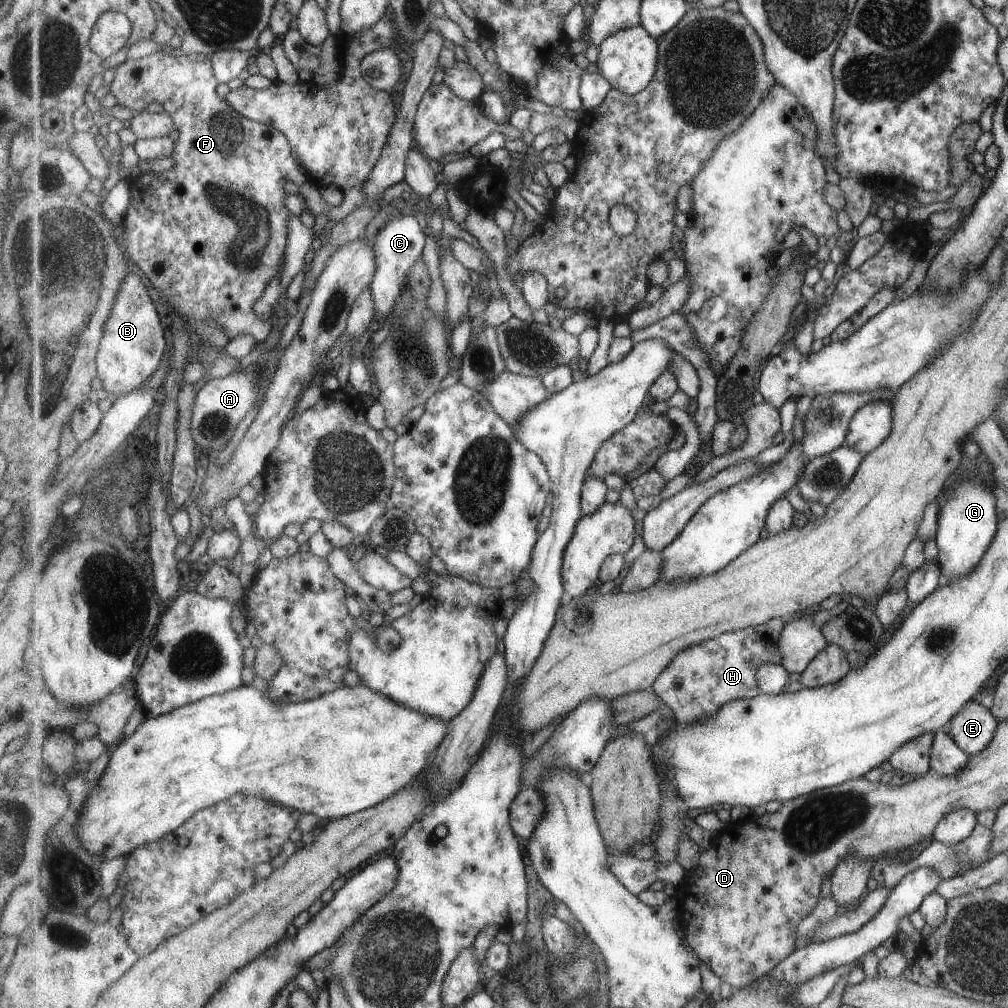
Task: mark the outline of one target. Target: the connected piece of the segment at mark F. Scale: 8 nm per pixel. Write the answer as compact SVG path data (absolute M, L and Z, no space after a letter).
M162 50L156 51L140 59L127 59L123 64L120 64L116 68L113 81L111 83L110 90L112 94L117 98L117 104L130 108L133 110L142 110L151 104L151 102L157 102L162 104L165 111L167 111L176 124L176 149L174 150L173 158L176 161L176 165L166 171L160 173L146 173L137 177L129 177L129 189L130 198L129 204L126 208L126 213L123 217L121 224L124 227L122 234L122 246L125 250L128 260L137 266L137 271L141 271L146 274L153 286L157 289L159 296L163 299L163 302L167 304L167 311L178 311L181 315L187 318L187 323L184 323L185 328L190 328L193 322L209 322L211 324L217 324L224 331L229 340L241 336L241 334L251 334L259 343L262 343L271 328L275 325L274 321L263 322L255 310L253 310L253 304L263 296L265 288L269 286L269 282L273 278L278 278L283 274L283 267L285 267L286 248L288 245L289 234L289 218L291 218L292 212L287 208L285 204L287 190L285 190L285 184L292 180L294 182L300 182L302 180L309 180L309 174L306 172L306 168L303 165L297 165L295 158L293 158L293 150L290 140L279 129L272 127L268 124L254 121L253 119L243 116L232 104L228 103L228 100L221 98L217 94L217 86L219 86L219 80L214 73L214 62L209 55L201 55L200 53L191 53L186 55L169 55Z

